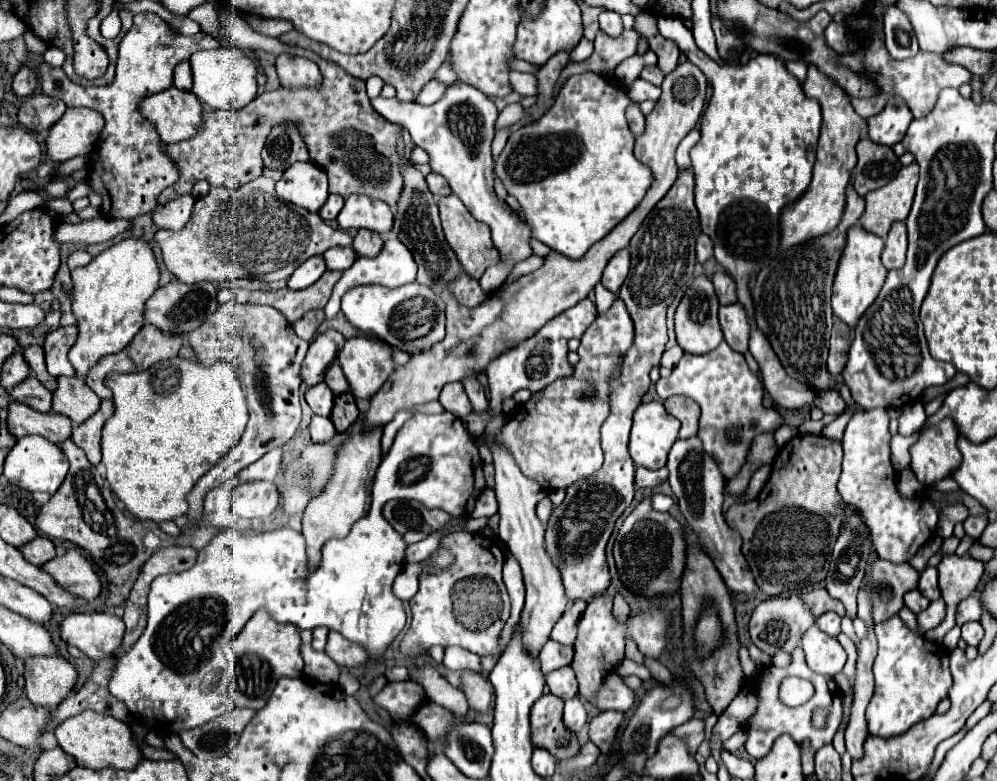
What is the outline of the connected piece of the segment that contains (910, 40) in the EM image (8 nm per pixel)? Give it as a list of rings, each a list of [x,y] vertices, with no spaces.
[[[897,4],[887,6],[883,22],[885,22],[885,44],[893,58],[903,60],[919,52],[919,44],[911,20]]]

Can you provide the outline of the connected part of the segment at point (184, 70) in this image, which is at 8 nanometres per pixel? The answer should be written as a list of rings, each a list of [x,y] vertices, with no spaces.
[[[181,62],[179,66],[175,66],[173,86],[181,88],[181,90],[191,90],[191,86],[193,86],[193,72],[191,72],[189,62]]]

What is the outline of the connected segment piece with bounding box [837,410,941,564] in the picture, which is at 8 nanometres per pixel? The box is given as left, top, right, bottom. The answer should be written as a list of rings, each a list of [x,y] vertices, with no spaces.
[[[859,410],[851,416],[843,438],[843,472],[837,484],[841,498],[863,516],[879,558],[907,562],[929,538],[939,520],[941,506],[931,500],[903,498],[895,486],[895,470],[889,460],[887,410]]]

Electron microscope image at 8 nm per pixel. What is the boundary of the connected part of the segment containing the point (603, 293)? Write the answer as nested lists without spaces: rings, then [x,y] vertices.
[[[597,284],[595,286],[595,298],[597,298],[597,302],[595,302],[595,306],[597,306],[597,312],[605,312],[605,310],[609,310],[609,306],[613,304],[613,300],[617,298],[613,292],[609,292],[603,284]]]

